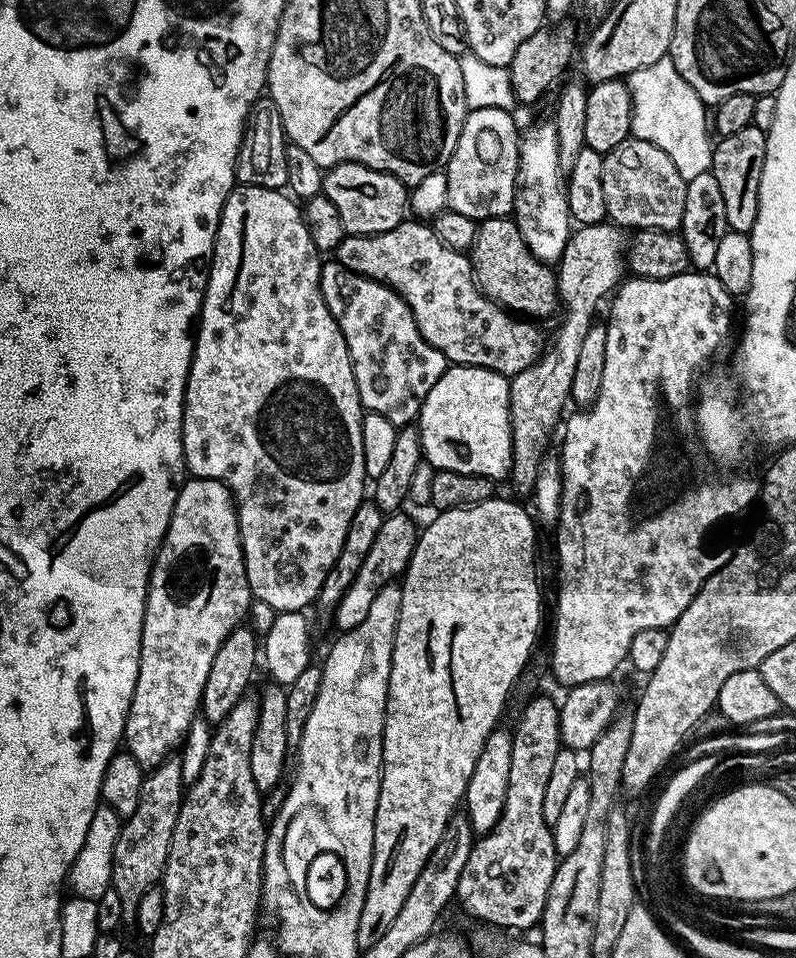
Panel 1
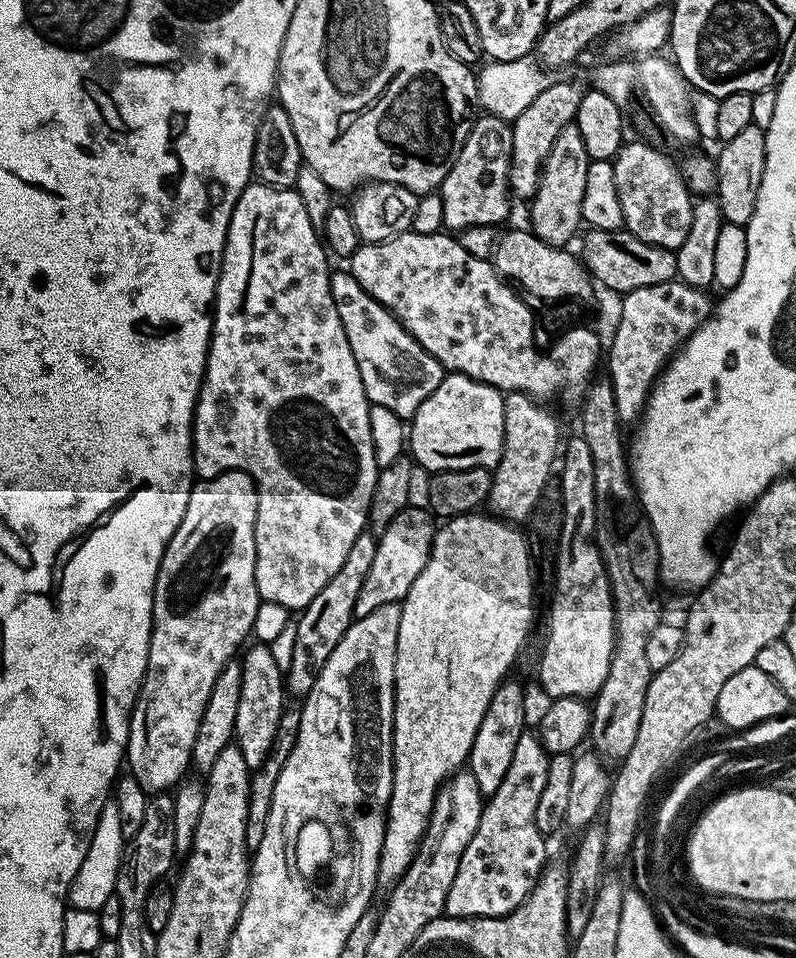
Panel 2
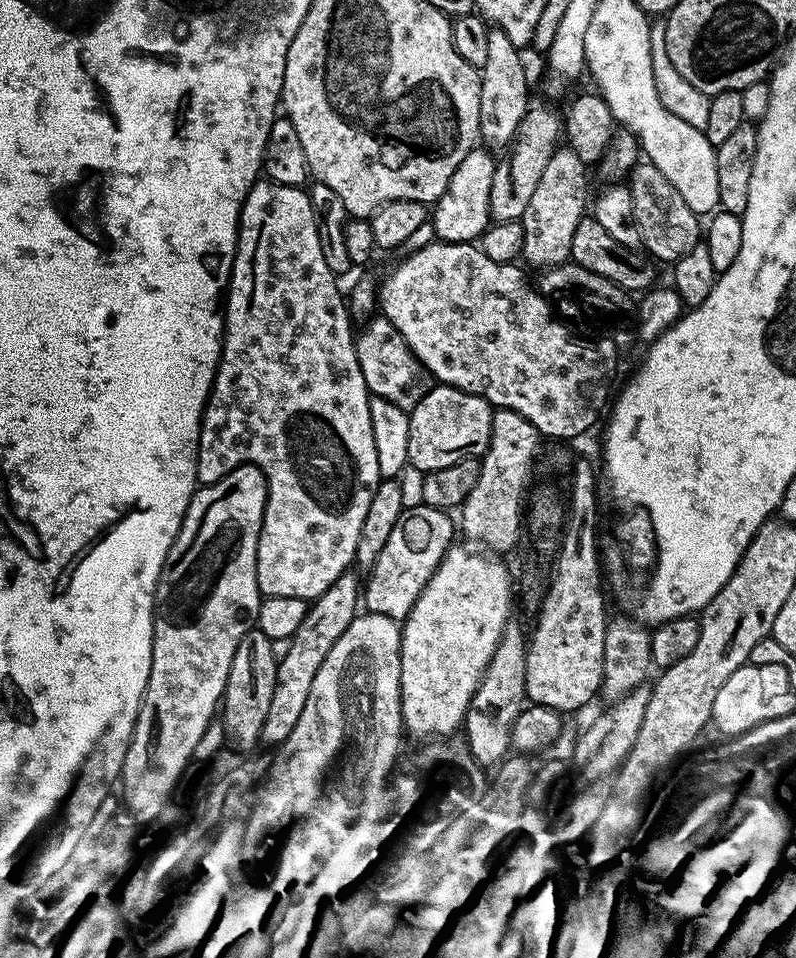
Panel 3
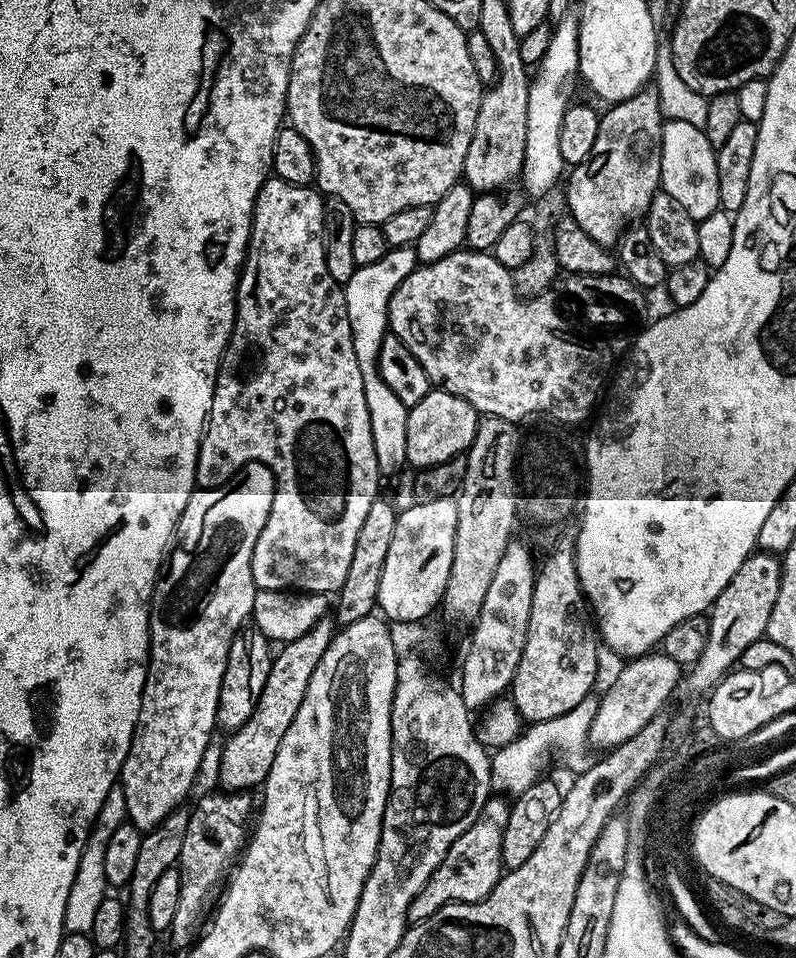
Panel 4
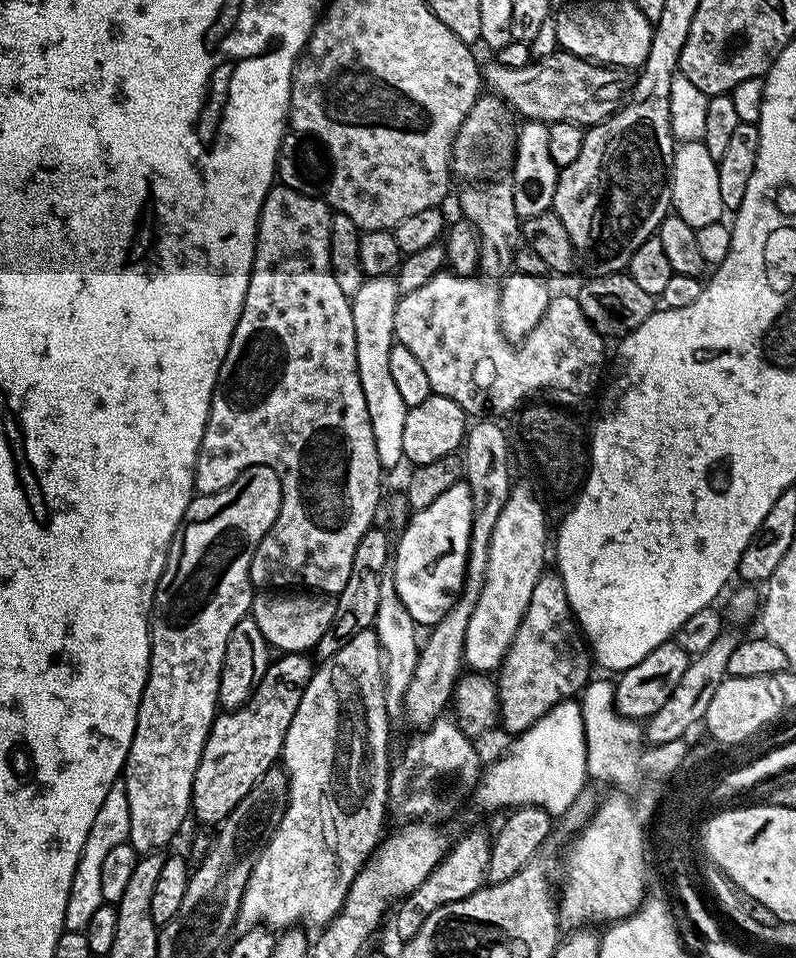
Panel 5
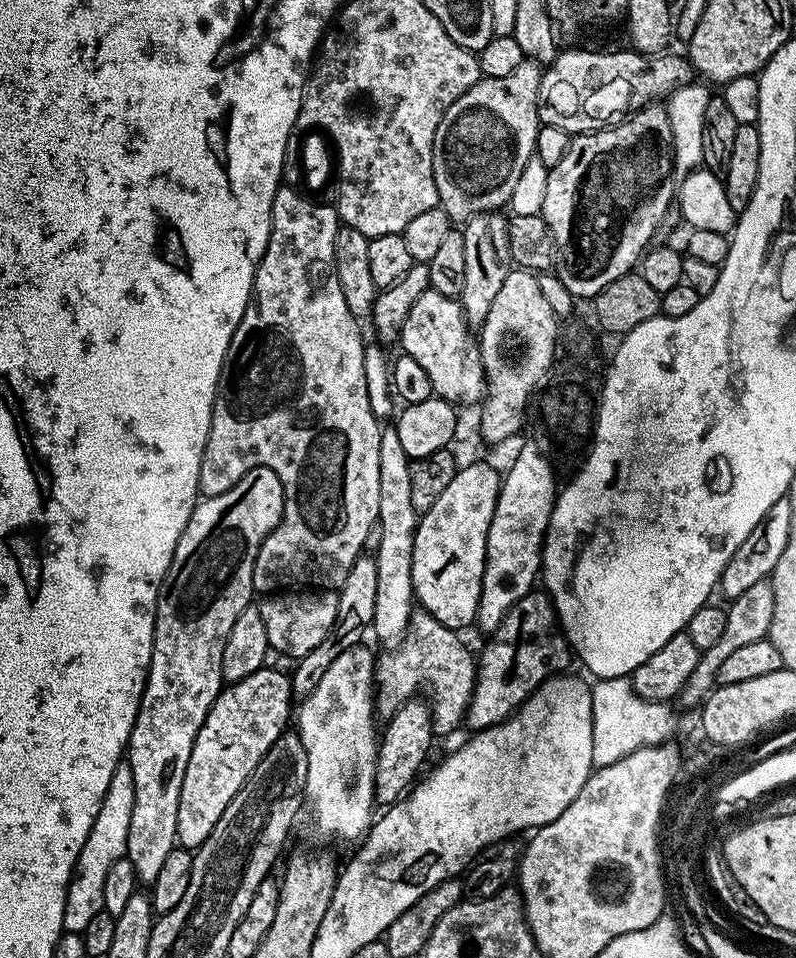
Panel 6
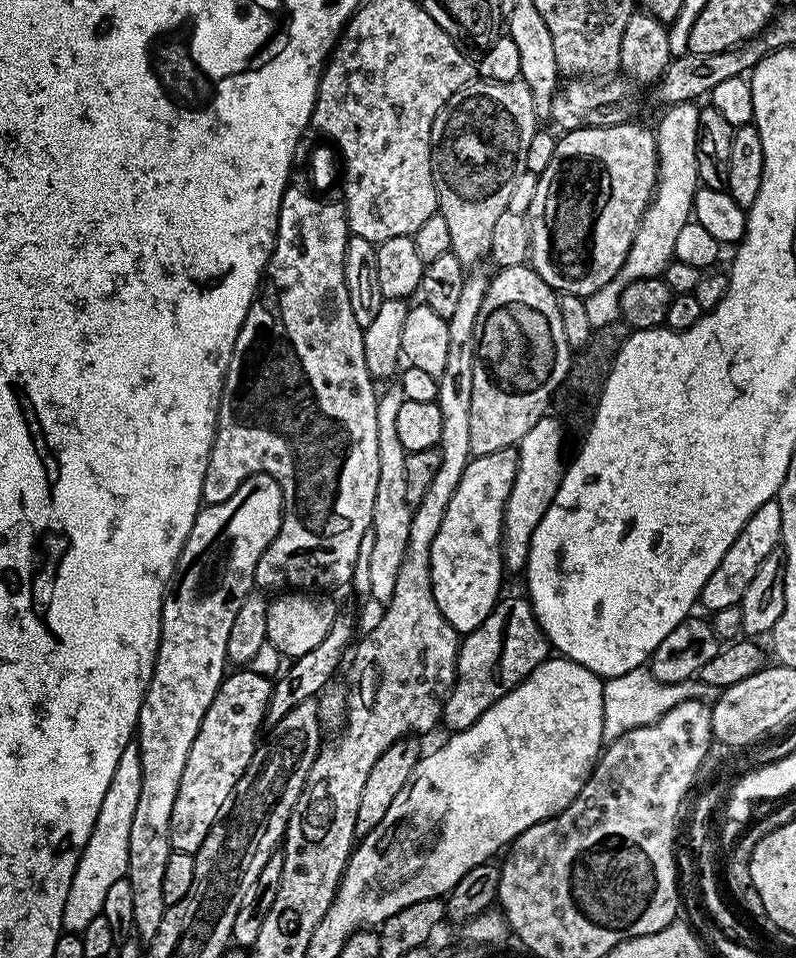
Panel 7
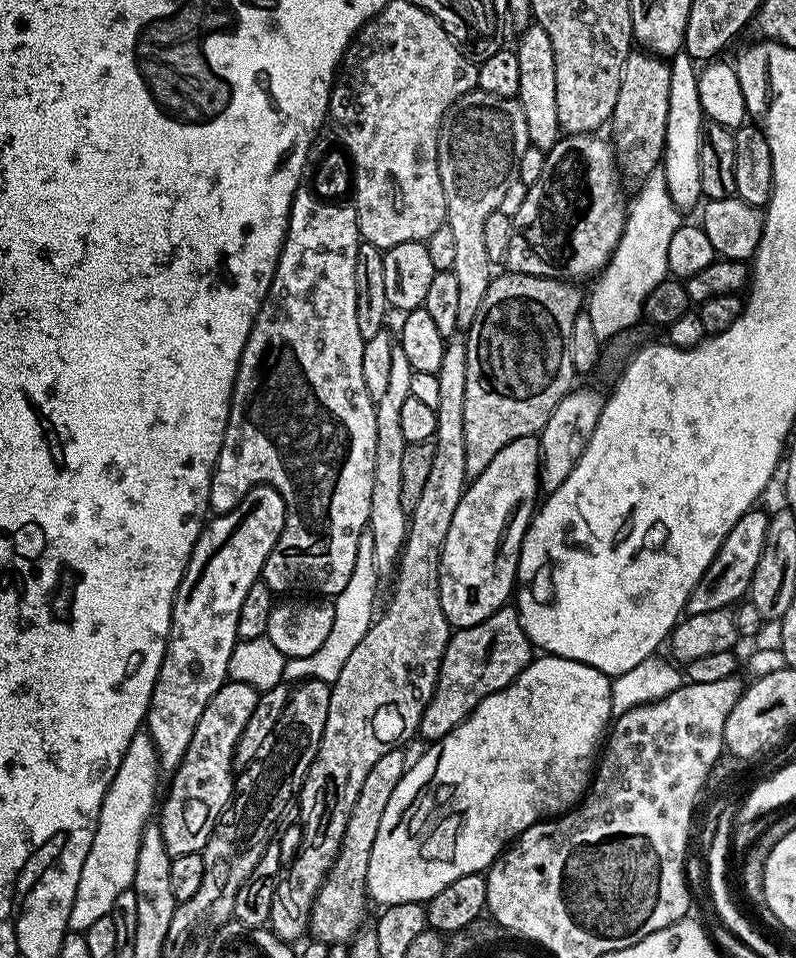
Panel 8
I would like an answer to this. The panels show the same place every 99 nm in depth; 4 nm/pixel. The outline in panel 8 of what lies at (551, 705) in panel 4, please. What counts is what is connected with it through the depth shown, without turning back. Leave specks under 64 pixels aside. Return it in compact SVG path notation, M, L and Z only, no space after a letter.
M515 607L499 608L478 626L457 628L449 635L448 645L440 659L436 693L425 706L420 719L419 739L440 740L454 730L490 694L510 686L534 659L534 645L522 630L520 614Z

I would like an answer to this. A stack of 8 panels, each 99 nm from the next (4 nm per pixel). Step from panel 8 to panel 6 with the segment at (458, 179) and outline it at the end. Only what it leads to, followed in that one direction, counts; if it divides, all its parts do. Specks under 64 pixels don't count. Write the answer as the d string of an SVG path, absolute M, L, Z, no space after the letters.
M525 57L514 74L498 79L483 77L447 108L435 131L432 157L439 207L444 208L454 222L466 222L471 216L483 212L495 212L511 201L515 183L536 151L537 130L541 127L537 114L537 90L542 76L540 62Z

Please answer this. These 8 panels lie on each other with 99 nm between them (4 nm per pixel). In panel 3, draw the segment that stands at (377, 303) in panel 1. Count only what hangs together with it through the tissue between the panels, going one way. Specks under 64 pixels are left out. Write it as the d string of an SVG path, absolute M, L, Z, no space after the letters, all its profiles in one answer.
M376 314L367 321L364 329L355 333L358 366L362 370L362 378L366 378L366 386L372 396L382 398L386 402L394 402L403 412L411 413L422 398L434 386L432 375L422 366L422 362L406 346L406 338L398 334L396 327L382 314Z

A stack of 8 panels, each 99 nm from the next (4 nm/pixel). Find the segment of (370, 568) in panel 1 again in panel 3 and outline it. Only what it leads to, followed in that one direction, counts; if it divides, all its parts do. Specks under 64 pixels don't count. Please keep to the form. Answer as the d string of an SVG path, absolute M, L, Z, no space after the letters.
M421 506L407 509L398 518L398 526L390 530L390 539L382 546L382 554L378 554L362 588L362 604L368 612L391 616L397 622L405 619L453 543L454 520L448 516L445 509Z

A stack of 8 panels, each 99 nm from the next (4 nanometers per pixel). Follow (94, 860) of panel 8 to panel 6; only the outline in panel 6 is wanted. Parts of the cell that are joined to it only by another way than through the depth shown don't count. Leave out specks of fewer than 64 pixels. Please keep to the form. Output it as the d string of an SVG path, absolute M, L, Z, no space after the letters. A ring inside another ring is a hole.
M121 762L114 770L114 778L110 778L110 786L106 786L106 798L102 798L102 806L98 806L98 818L94 818L90 826L90 834L84 843L85 853L88 854L76 859L76 870L72 873L66 894L64 932L82 934L86 925L94 919L94 914L105 911L106 874L114 862L124 858L128 851L130 814L134 814L134 774L127 762ZM91 852L104 852L104 856L91 856Z

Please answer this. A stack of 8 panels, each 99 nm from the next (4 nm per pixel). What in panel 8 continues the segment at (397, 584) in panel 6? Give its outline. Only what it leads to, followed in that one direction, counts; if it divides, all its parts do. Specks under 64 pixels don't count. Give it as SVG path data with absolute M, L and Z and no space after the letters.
M399 346L394 347L394 354L390 361L390 379L382 398L375 401L376 406L376 445L374 446L374 486L370 490L370 518L368 519L367 532L374 534L374 566L376 573L382 578L393 575L394 567L400 559L400 552L404 548L404 539L408 533L409 513L402 510L402 454L406 454L406 438L402 438L402 426L398 421L401 419L402 406L406 398L410 396L410 378L412 377L410 361L406 354L402 354Z

